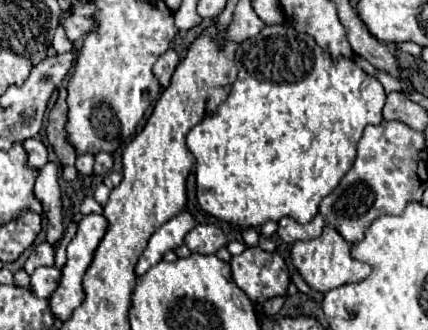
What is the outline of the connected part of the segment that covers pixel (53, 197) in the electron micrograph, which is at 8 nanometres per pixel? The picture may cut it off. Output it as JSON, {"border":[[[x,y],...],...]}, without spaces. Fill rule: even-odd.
{"border":[[[48,162],[40,170],[40,174],[36,178],[34,194],[42,202],[46,214],[48,214],[46,242],[54,246],[62,238],[62,234],[64,234],[62,204],[60,204],[60,186],[58,186],[58,166],[54,162]]]}

